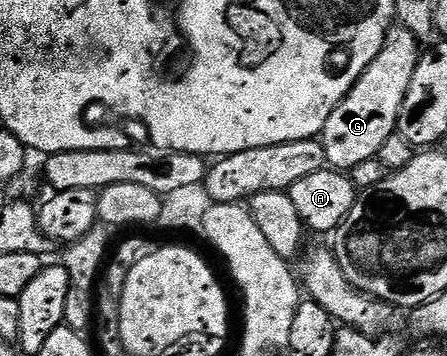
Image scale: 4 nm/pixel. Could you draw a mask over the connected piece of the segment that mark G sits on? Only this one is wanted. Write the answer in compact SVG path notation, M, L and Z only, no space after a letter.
M395 25L386 33L386 44L380 49L376 61L364 69L364 73L356 81L356 85L336 105L332 117L324 125L321 133L327 164L331 168L348 173L360 161L368 161L377 156L380 145L395 134L400 105L404 105L404 97L408 93L408 85L412 85L412 73L416 73L416 65L420 58L420 44L408 29Z

